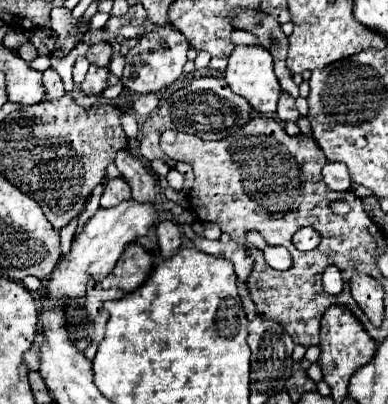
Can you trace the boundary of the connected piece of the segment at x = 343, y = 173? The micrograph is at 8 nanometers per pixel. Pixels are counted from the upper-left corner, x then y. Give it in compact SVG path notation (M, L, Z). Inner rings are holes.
M327 163L323 167L323 181L331 191L349 191L351 179L345 165L339 163Z

